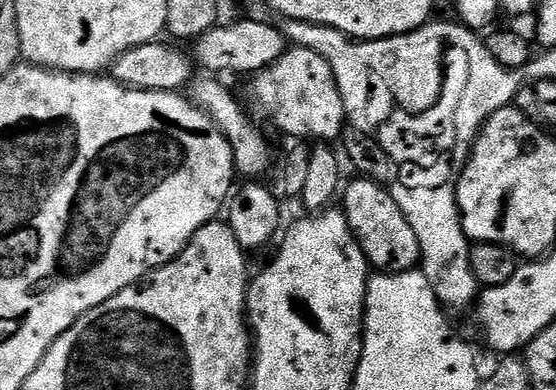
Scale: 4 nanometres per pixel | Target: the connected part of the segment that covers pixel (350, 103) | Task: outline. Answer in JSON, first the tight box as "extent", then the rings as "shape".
{"extent":[279,18,523,136],"shape":[[[282,18],[279,26],[285,39],[295,47],[302,47],[303,49],[311,49],[315,53],[319,53],[319,57],[323,57],[327,61],[327,65],[331,65],[333,76],[337,82],[339,93],[343,97],[343,105],[345,106],[346,120],[354,128],[361,131],[369,132],[373,136],[383,133],[383,125],[389,121],[391,115],[391,107],[393,107],[393,97],[401,97],[401,105],[409,105],[405,109],[409,111],[421,111],[425,107],[429,107],[439,91],[439,63],[441,63],[441,47],[443,41],[457,41],[459,47],[471,49],[471,71],[475,77],[475,85],[479,85],[477,91],[467,91],[465,101],[467,107],[469,103],[473,103],[473,123],[479,121],[479,125],[475,125],[473,129],[477,135],[481,134],[481,128],[488,123],[489,118],[499,109],[510,106],[514,102],[516,93],[523,86],[522,80],[519,78],[518,72],[510,71],[509,68],[499,65],[495,61],[495,57],[489,52],[488,46],[484,42],[481,43],[476,34],[470,31],[468,27],[462,25],[460,22],[452,21],[453,23],[436,23],[430,21],[425,26],[415,29],[406,35],[392,35],[386,39],[371,39],[368,41],[358,41],[349,38],[348,35],[337,31],[333,27],[327,25],[319,25],[311,21],[299,21],[298,19]]]}

